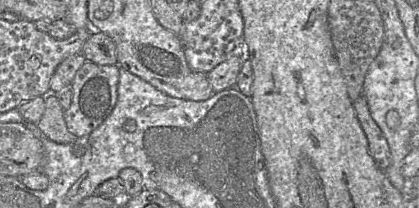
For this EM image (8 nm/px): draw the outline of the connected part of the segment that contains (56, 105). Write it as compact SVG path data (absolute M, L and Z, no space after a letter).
M50 92L45 99L44 114L37 122L37 127L43 135L59 144L72 143L77 138L68 131L64 119L64 112L56 95Z

